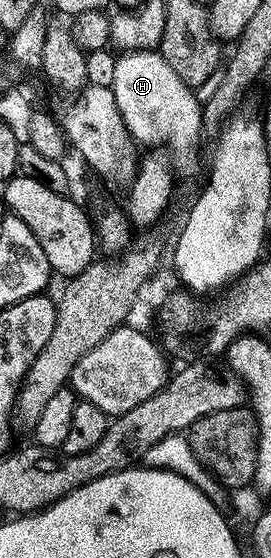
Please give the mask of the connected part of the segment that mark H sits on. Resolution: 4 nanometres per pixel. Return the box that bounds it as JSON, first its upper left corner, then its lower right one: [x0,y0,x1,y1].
[111,51,204,171]

